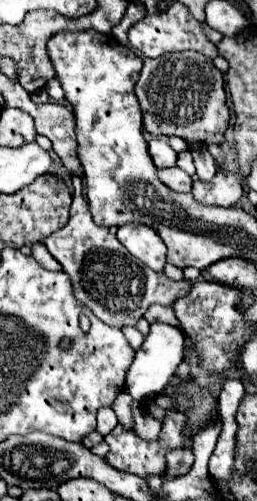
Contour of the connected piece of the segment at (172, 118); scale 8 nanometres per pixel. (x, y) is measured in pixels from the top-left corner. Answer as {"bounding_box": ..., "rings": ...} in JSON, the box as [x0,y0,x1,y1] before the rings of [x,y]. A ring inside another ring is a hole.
{"bounding_box":[135,51,229,145],"rings":[[[183,51],[175,57],[157,57],[147,59],[143,57],[143,69],[139,75],[139,81],[135,85],[135,95],[139,99],[141,111],[143,111],[143,127],[151,135],[177,135],[187,141],[187,145],[221,145],[225,141],[225,131],[229,125],[229,107],[227,107],[227,95],[223,89],[223,73],[213,65],[211,59],[203,57],[195,51]]]}

